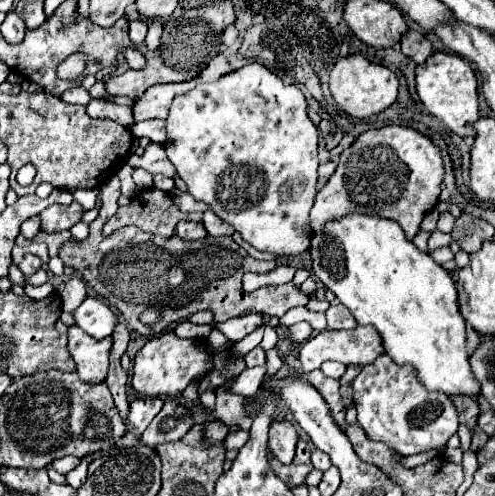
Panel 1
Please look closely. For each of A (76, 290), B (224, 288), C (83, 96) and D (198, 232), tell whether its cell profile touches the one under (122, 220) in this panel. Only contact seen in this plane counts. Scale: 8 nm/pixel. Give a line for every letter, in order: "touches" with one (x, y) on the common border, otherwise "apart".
A: apart
B: touches (140, 229)
C: apart
D: touches (185, 220)

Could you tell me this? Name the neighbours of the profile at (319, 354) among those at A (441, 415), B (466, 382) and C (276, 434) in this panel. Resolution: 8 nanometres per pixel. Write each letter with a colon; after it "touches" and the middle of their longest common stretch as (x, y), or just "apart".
A: touches (373, 361)
B: touches (376, 331)
C: apart

